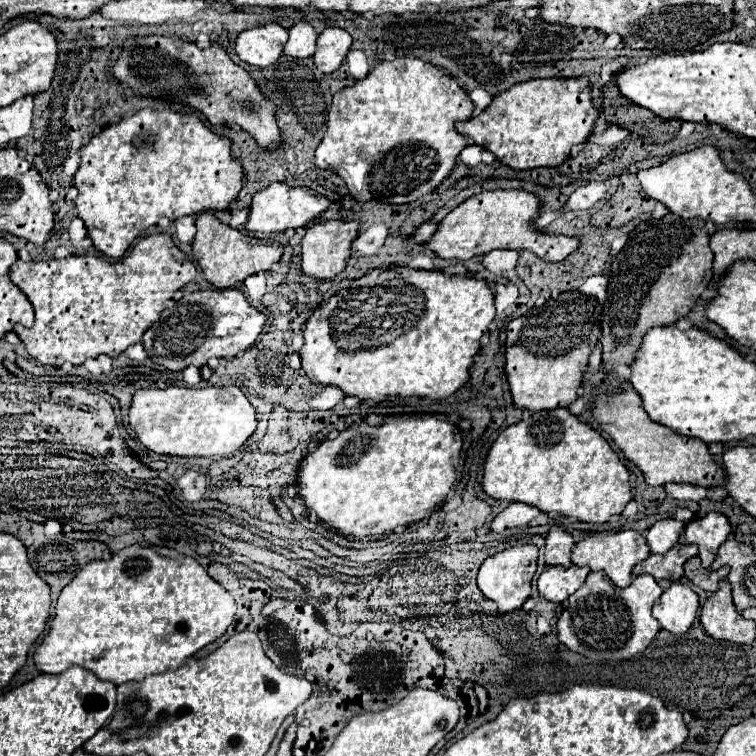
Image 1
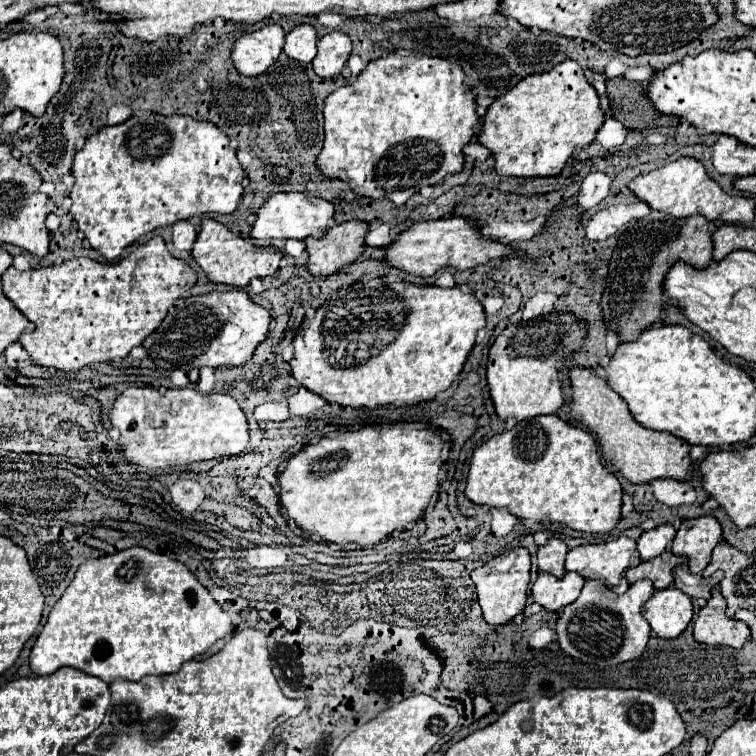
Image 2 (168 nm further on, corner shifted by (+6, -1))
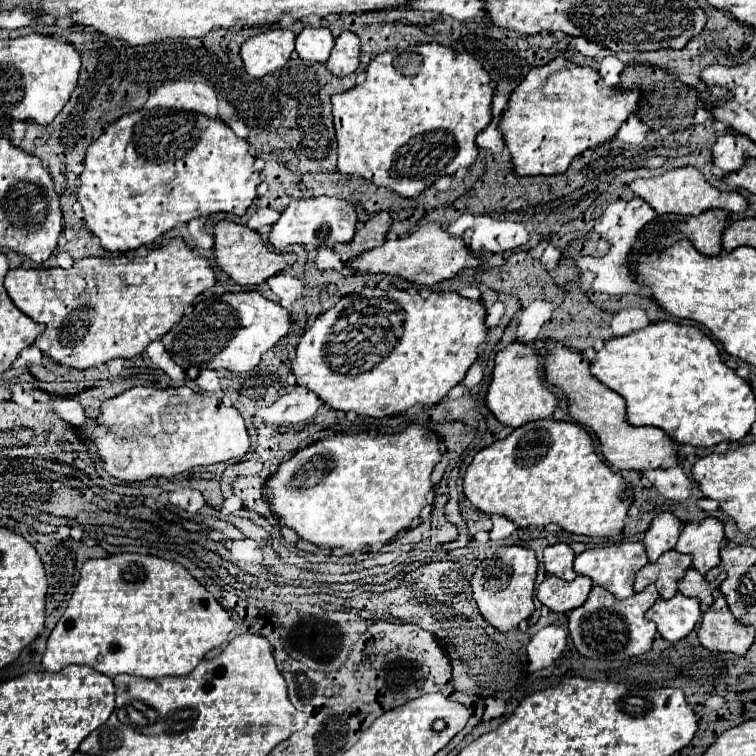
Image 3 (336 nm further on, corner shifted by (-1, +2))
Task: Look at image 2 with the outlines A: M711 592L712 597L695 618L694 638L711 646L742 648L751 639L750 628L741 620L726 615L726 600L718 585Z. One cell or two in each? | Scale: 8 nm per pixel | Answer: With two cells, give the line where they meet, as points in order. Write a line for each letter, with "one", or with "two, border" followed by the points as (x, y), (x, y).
A: one

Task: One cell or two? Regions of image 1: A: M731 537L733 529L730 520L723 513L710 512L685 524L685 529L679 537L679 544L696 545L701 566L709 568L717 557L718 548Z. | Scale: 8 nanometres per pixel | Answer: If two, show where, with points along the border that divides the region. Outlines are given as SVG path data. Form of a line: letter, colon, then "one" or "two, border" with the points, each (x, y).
A: one

